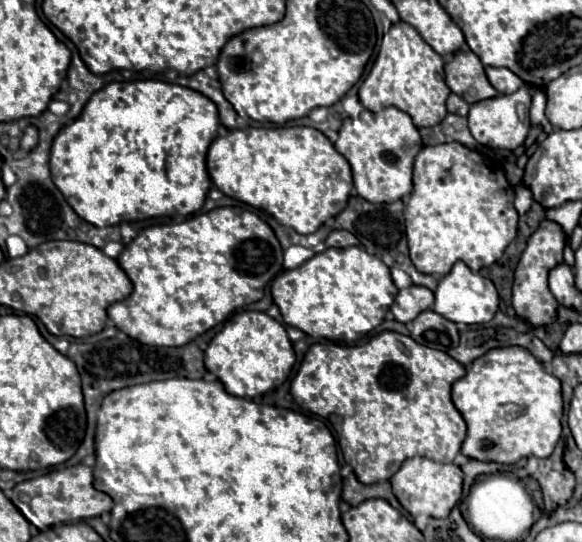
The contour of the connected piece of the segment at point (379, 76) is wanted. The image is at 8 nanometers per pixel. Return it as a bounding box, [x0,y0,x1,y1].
[359,21,449,127]

